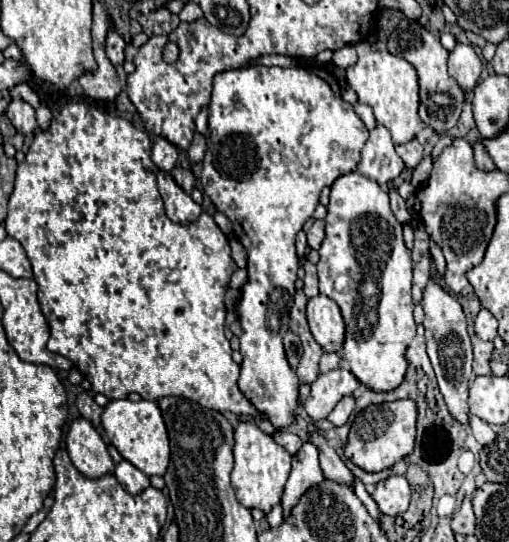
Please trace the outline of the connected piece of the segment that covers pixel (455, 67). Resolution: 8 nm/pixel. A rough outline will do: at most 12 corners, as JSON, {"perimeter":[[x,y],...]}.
{"perimeter":[[456,43],[448,73],[466,91],[478,83],[482,63],[474,49]]}

